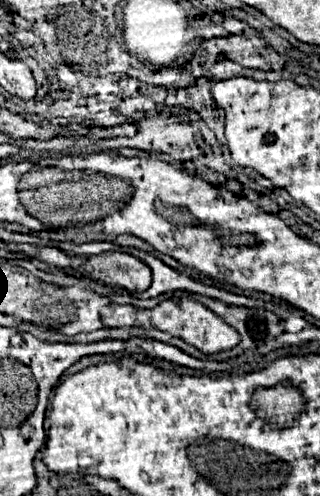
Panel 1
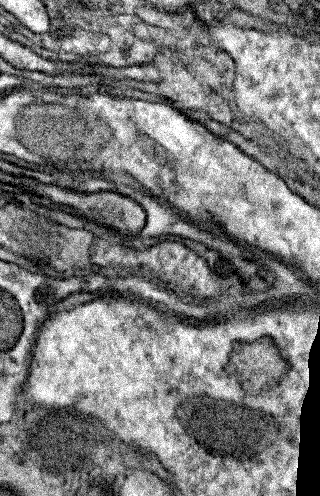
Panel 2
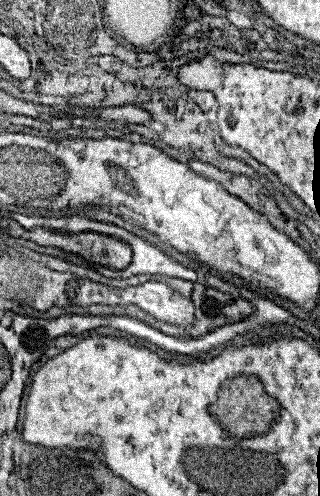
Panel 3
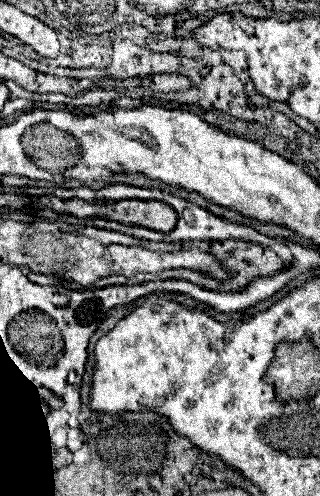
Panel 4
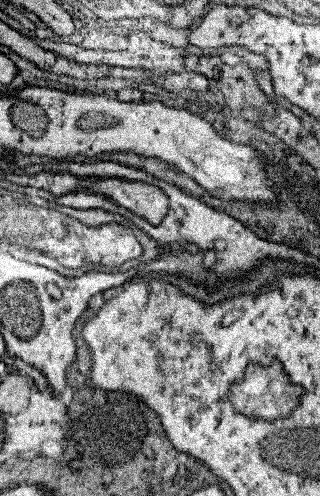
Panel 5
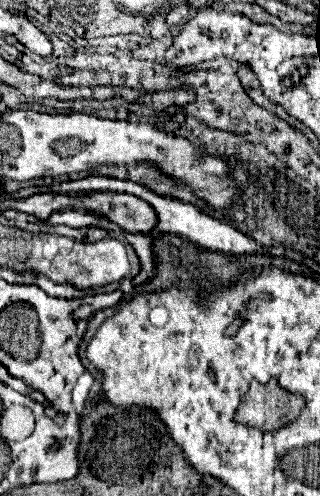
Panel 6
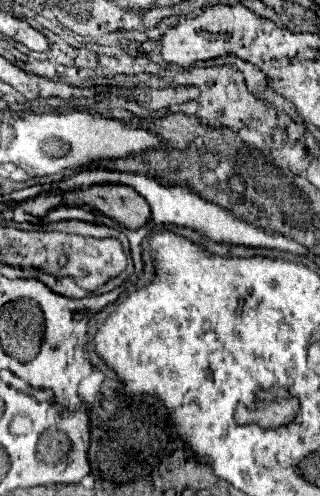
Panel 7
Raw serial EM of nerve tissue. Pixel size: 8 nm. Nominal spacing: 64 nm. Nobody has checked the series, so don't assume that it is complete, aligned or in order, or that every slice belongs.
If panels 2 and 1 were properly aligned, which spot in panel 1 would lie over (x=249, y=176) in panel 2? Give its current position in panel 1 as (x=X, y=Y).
(x=250, y=222)

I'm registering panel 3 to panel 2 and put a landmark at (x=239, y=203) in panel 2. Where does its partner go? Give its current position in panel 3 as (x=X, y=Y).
(x=223, y=241)

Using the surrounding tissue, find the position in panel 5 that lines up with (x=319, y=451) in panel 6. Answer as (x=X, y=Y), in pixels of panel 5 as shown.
(x=315, y=443)

